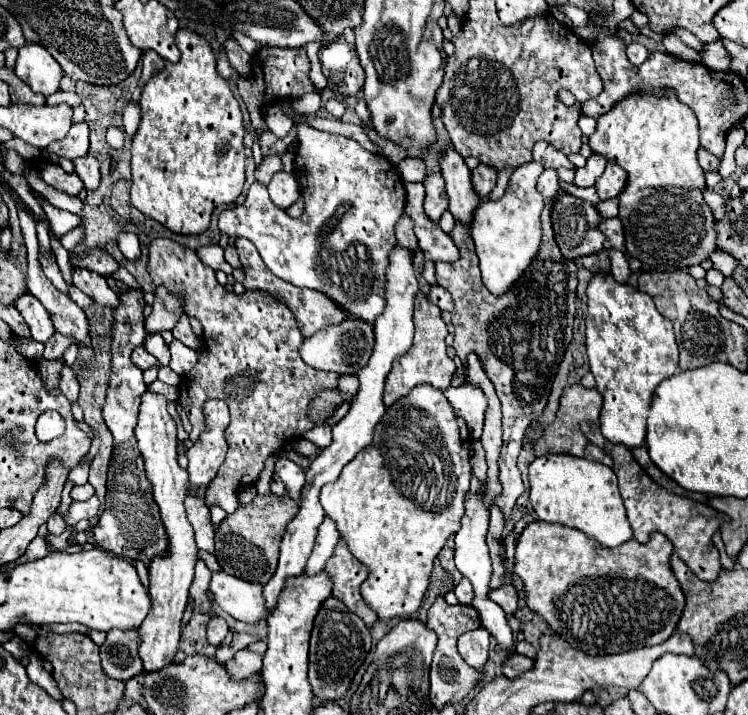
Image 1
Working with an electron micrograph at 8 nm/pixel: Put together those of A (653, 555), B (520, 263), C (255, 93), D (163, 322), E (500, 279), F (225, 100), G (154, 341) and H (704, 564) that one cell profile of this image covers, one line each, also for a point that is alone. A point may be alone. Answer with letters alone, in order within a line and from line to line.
A
B E
C
D
F
G
H

